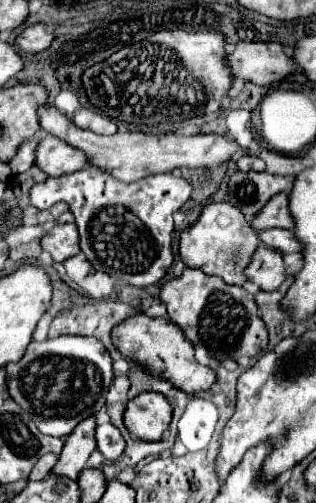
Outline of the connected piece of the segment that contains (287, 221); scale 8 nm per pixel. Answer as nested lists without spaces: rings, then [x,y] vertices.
[[[277,193],[257,215],[249,219],[249,225],[255,231],[265,231],[271,229],[271,225],[281,227],[281,229],[293,229],[293,217],[289,213],[289,199],[287,193]]]

